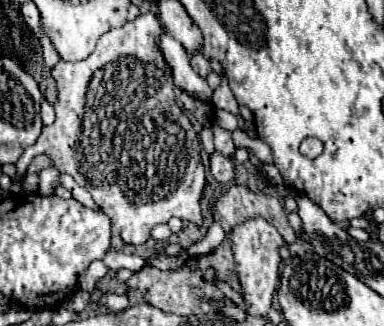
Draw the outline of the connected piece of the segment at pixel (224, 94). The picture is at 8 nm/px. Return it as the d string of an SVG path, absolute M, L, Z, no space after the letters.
M223 70L223 80L221 80L219 88L213 92L213 100L211 100L211 102L213 102L213 106L215 106L215 108L227 110L227 112L231 112L231 114L237 114L237 112L239 112L239 104L237 104L235 96L233 96L233 92L231 92L229 84L227 84L225 70Z

